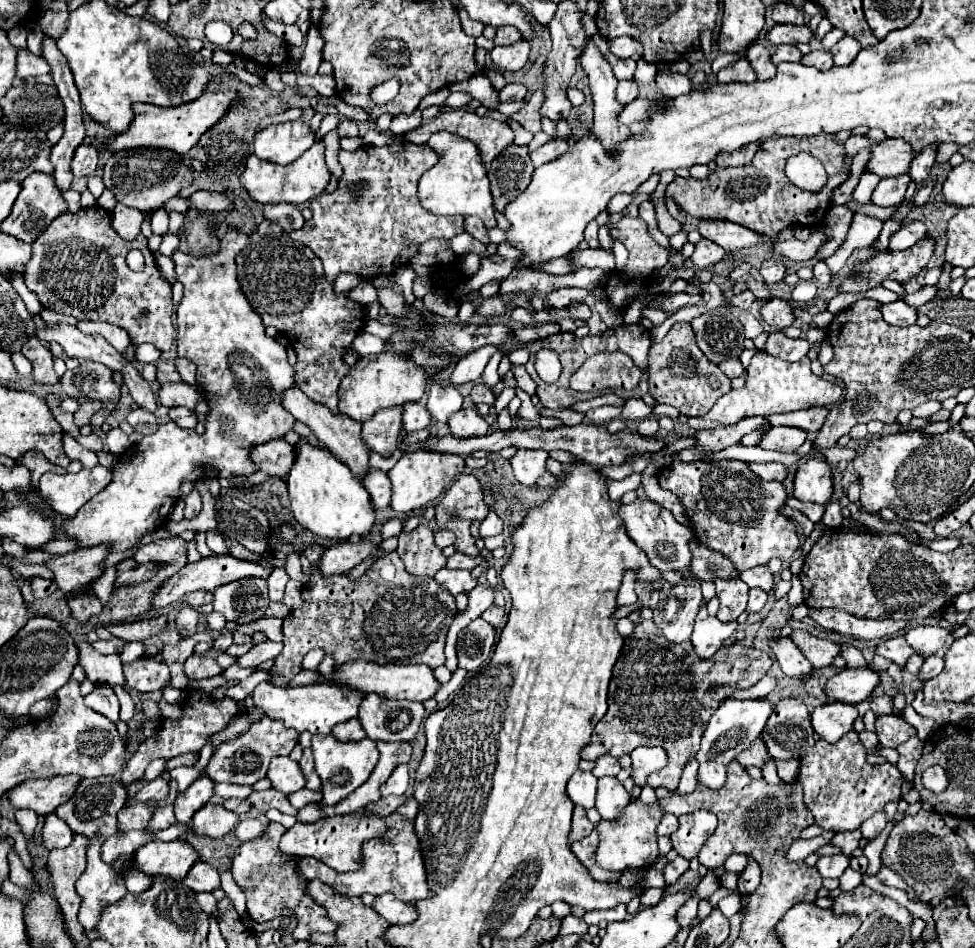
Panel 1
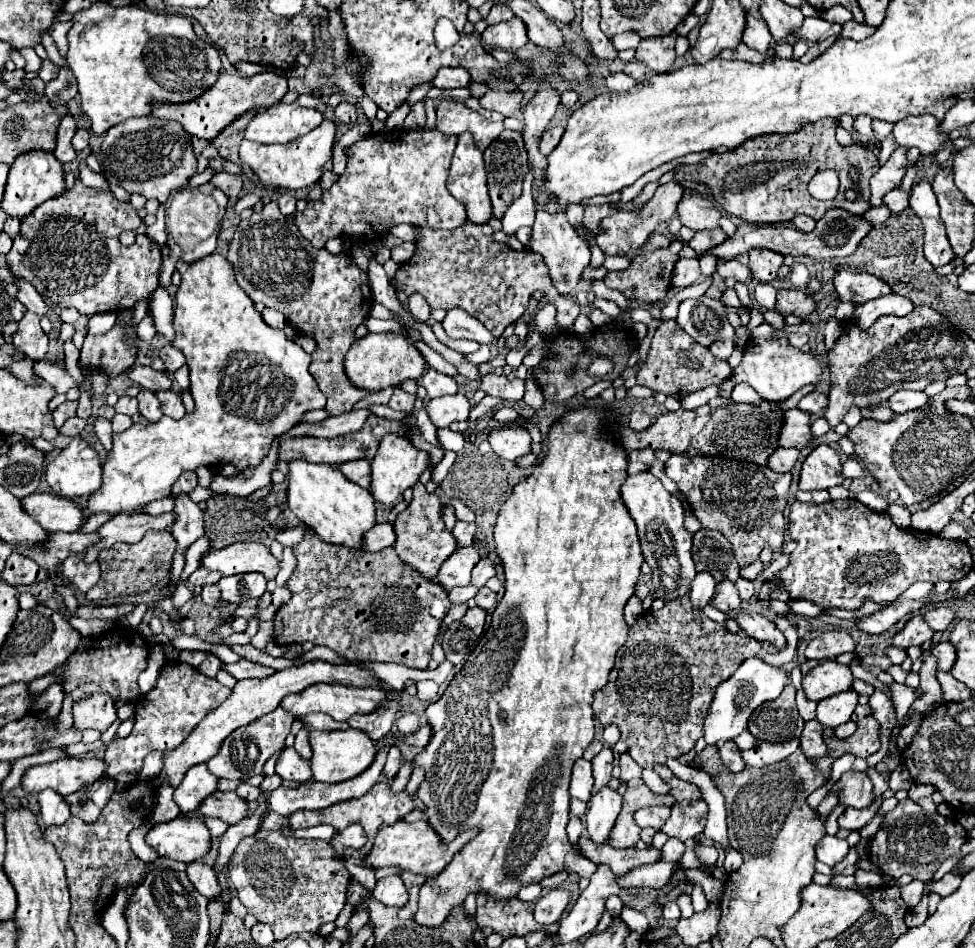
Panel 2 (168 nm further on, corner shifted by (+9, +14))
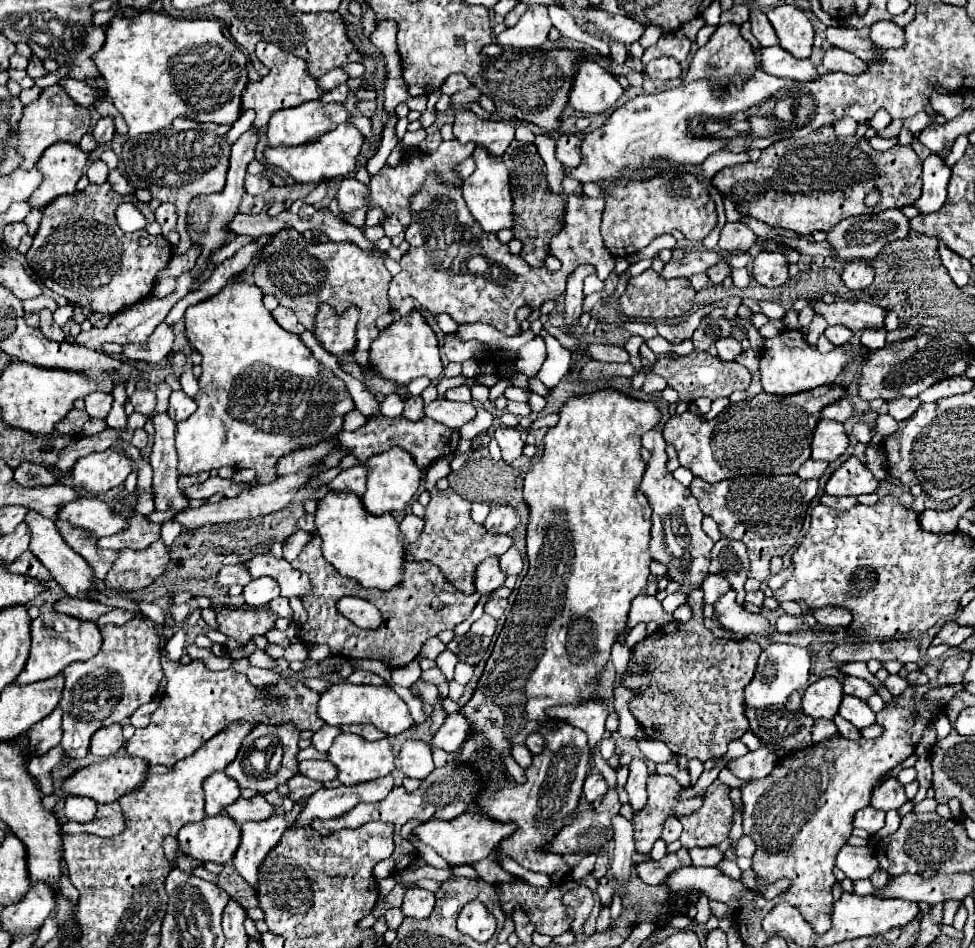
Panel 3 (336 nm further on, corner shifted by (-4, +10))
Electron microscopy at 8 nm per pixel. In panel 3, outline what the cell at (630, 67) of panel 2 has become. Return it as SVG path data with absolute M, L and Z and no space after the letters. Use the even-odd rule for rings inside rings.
M666 57L666 61L654 61L654 63L648 63L646 65L646 73L652 77L652 79L674 79L682 73L682 67L680 63L676 63L674 59Z

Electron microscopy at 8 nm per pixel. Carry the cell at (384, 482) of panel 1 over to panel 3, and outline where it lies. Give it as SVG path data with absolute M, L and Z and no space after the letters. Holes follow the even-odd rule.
M356 465L338 473L328 487L332 491L354 491L356 495L362 497L362 493L366 491L366 477L368 477L368 469L364 465Z

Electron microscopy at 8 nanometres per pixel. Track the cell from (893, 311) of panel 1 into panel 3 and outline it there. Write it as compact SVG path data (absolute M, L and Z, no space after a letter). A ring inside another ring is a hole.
M850 261L844 267L842 281L846 283L848 289L854 289L854 291L866 289L868 285L872 285L872 269L864 261Z

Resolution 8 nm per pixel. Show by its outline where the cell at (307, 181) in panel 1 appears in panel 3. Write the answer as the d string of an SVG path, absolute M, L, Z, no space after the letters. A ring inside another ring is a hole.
M342 123L334 131L324 133L318 141L300 147L266 147L264 157L268 165L286 171L296 183L318 183L322 179L334 179L352 173L356 169L362 143L364 143L364 135L354 125Z

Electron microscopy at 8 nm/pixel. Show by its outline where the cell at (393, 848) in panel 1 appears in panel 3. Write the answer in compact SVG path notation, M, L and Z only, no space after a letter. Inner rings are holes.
M464 813L452 821L420 823L412 835L418 837L420 843L430 845L450 865L474 865L480 859L488 857L496 849L498 841L502 841L502 837L508 837L512 831L514 831L514 825L510 825L510 823L504 825L504 823L492 821L490 817L474 817L472 813Z

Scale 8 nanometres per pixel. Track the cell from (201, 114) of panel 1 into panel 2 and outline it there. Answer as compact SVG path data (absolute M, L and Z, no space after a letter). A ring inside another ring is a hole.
M220 73L217 83L209 91L205 91L197 101L181 105L153 105L153 117L179 121L193 137L211 141L213 137L217 137L217 133L221 133L221 129L225 129L225 125L231 125L237 117L241 117L241 113L247 113L251 109L267 109L281 101L287 89L288 80L274 73L260 73L252 77Z

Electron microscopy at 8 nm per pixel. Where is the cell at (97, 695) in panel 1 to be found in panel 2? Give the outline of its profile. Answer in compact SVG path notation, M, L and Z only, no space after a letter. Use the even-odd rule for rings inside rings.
M95 693L89 699L73 705L73 727L77 731L95 729L99 733L105 733L115 719L117 719L115 703L105 693Z

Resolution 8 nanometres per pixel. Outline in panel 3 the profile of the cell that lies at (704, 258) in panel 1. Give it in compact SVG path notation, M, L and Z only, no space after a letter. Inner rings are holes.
M726 223L722 233L720 233L720 241L718 241L718 249L722 251L748 251L754 245L754 233L744 225L744 223Z

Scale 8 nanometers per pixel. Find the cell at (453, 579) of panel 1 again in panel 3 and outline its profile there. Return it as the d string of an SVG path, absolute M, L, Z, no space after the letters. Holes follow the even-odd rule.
M496 557L484 559L474 571L474 587L480 595L488 595L496 587L500 587L504 583L504 579L506 579L506 575L500 571Z

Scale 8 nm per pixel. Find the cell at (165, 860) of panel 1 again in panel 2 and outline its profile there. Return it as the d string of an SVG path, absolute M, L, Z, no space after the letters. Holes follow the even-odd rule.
M175 817L147 833L147 843L167 859L193 863L211 849L211 833L199 817Z

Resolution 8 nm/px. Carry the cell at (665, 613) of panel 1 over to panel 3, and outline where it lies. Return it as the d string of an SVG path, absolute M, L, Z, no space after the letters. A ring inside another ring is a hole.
M658 427L644 433L642 445L652 451L652 459L646 465L644 479L640 483L642 493L650 501L652 507L652 541L650 555L658 563L668 567L668 579L678 585L700 585L708 577L710 565L710 549L714 541L702 531L702 511L692 493L682 487L668 471L666 471L666 443Z

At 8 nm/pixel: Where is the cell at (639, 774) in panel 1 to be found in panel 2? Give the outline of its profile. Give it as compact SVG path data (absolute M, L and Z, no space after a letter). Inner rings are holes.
M623 753L621 757L619 757L619 761L621 761L621 783L627 783L627 781L631 781L631 779L637 779L637 777L641 777L642 768L637 765L635 761L633 761L633 757L629 755L629 753Z

